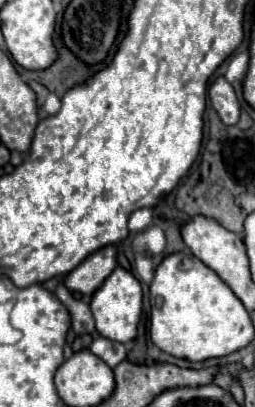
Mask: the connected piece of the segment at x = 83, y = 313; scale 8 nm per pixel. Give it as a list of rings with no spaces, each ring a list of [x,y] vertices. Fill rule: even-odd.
[[[59,283],[57,289],[55,289],[57,297],[65,303],[65,307],[69,309],[71,313],[71,325],[73,325],[73,331],[81,337],[81,335],[87,335],[87,333],[93,333],[95,331],[95,325],[93,325],[93,315],[91,315],[91,309],[85,301],[81,299],[75,299],[69,289]]]

